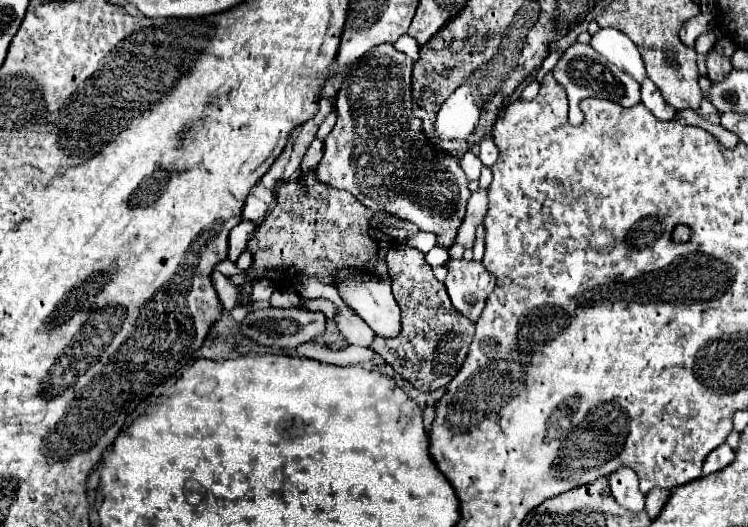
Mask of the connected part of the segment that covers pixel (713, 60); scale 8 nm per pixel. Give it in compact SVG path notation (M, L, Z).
M710 49L708 55L706 55L706 67L708 67L708 77L712 81L718 81L718 79L722 79L724 75L730 73L732 63L730 63L730 57L722 55L716 49Z

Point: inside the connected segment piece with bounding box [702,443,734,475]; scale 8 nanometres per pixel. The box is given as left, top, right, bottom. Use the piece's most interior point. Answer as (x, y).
(721, 456)

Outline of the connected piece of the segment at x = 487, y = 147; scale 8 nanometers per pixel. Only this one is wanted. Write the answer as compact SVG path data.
M484 139L484 141L480 141L478 147L480 147L478 157L480 157L482 165L484 165L484 167L492 167L492 163L494 163L496 157L498 157L498 147L494 145L494 141L492 141L492 139Z

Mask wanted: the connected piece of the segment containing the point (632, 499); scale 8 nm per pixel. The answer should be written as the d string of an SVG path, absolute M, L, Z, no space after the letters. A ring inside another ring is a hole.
M620 467L610 477L610 489L618 505L628 511L642 511L644 509L644 495L638 489L638 477L628 467Z

